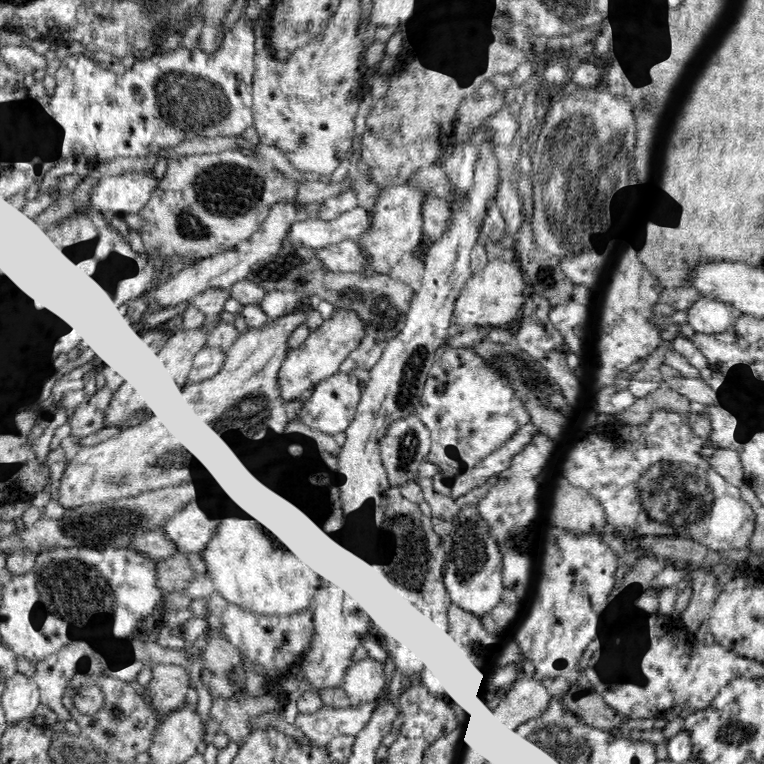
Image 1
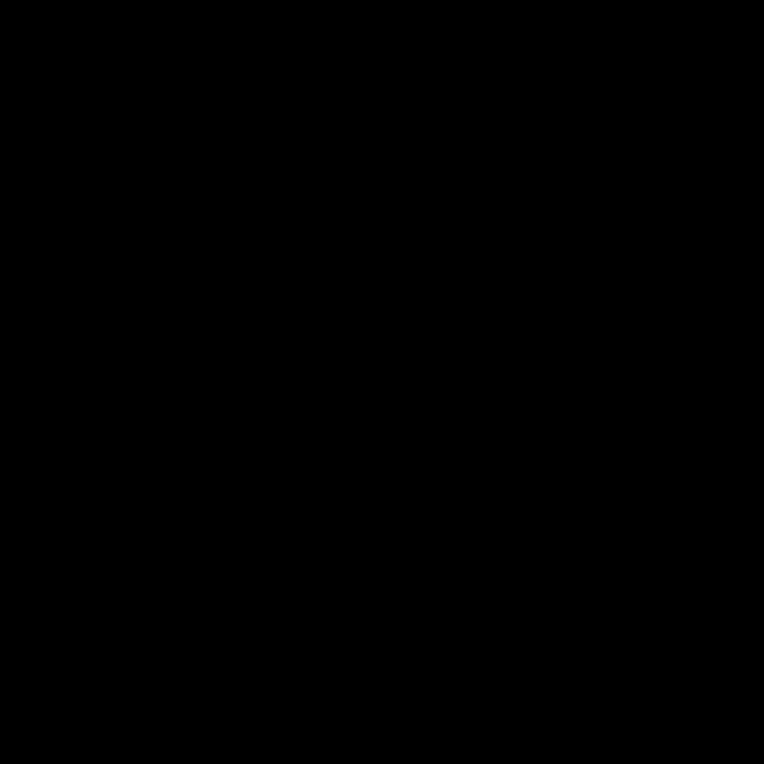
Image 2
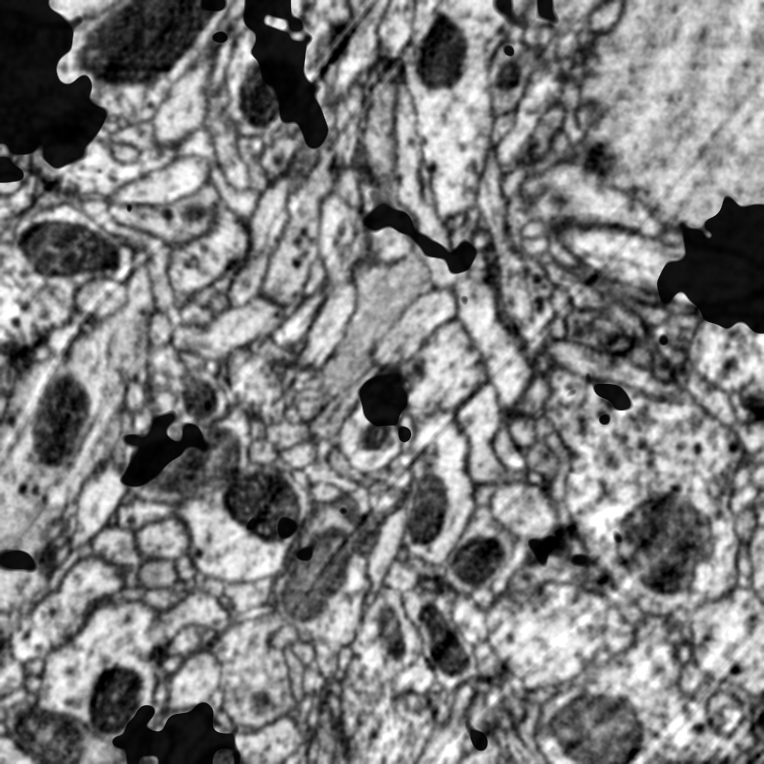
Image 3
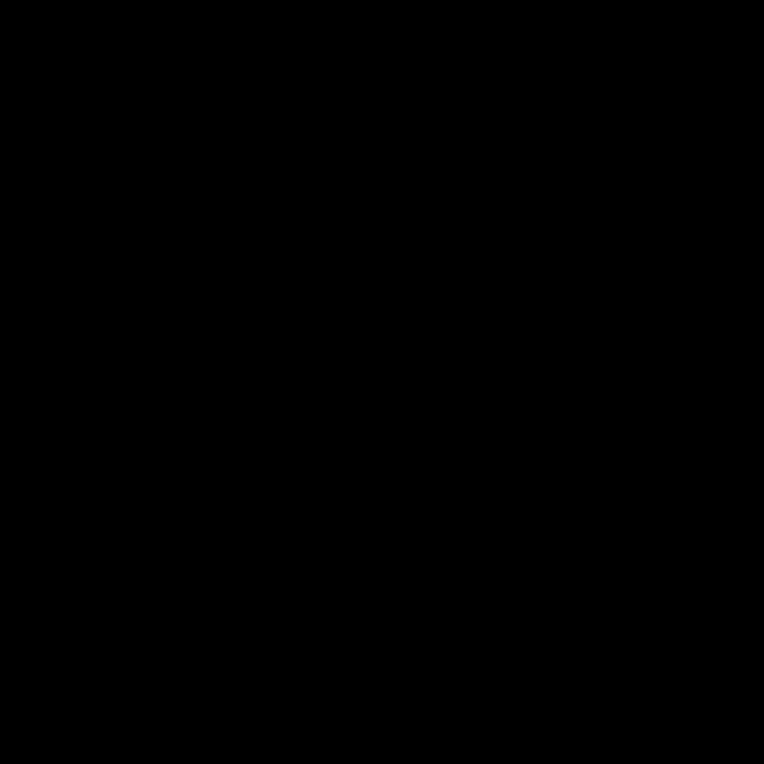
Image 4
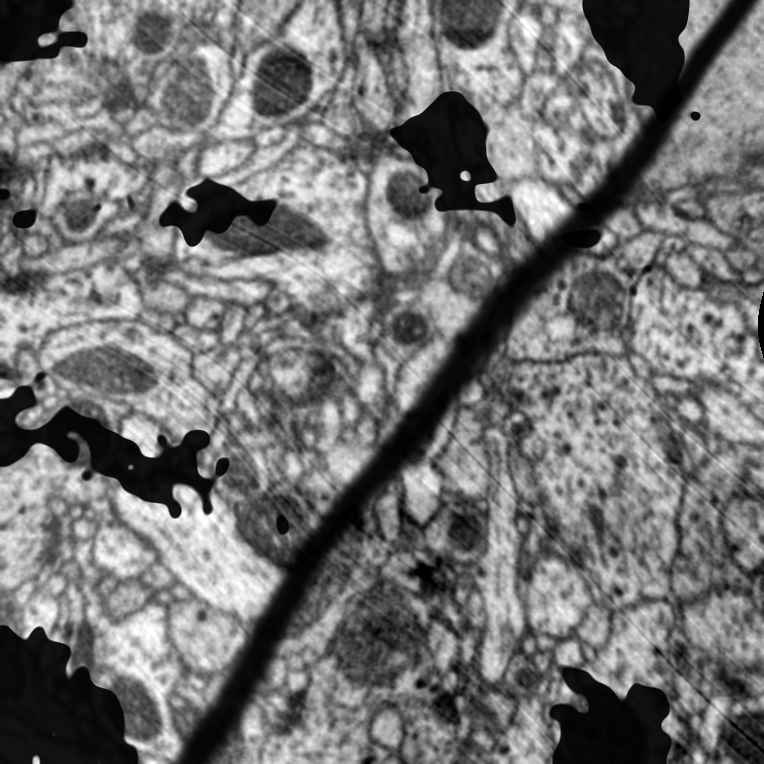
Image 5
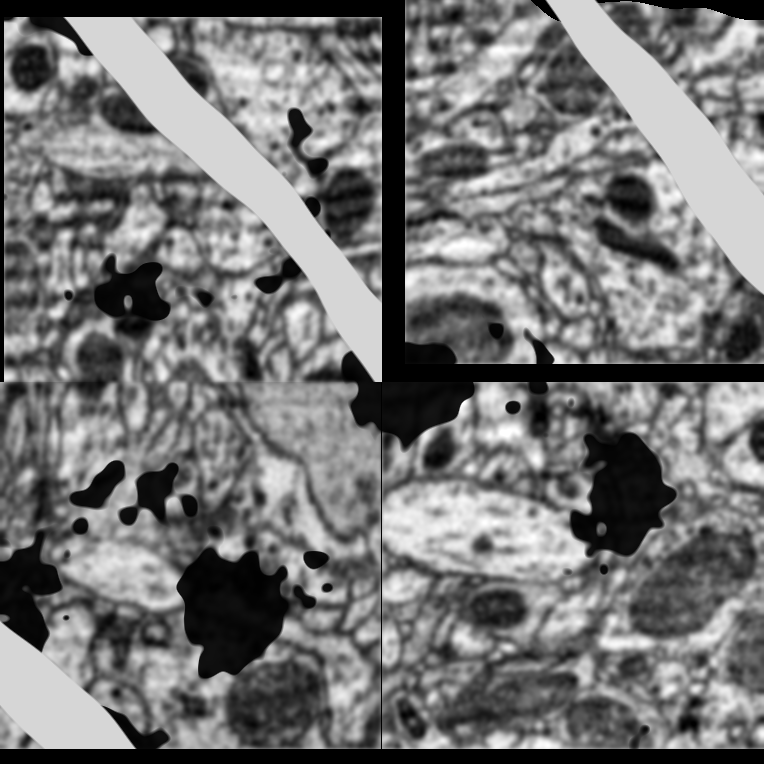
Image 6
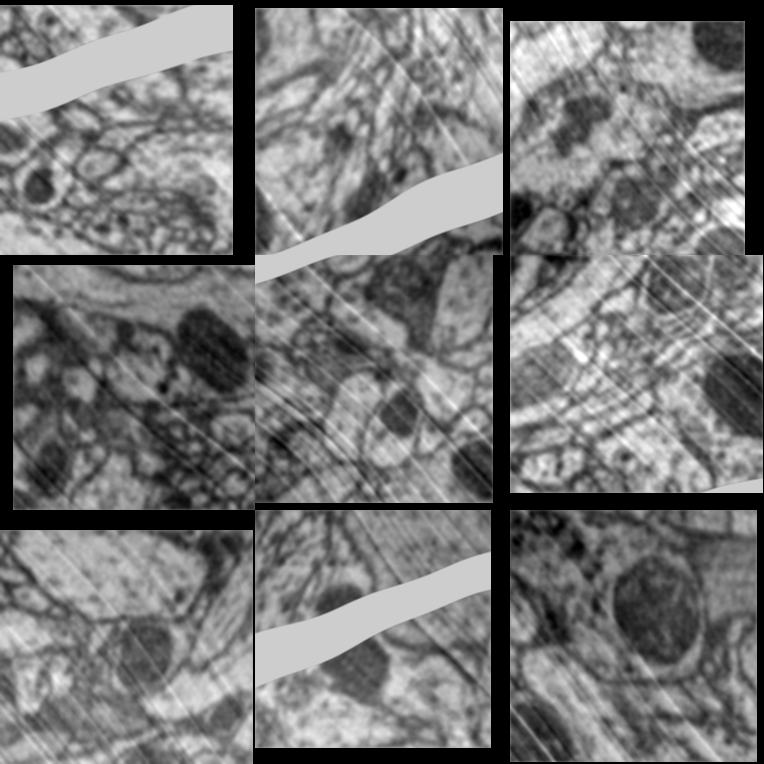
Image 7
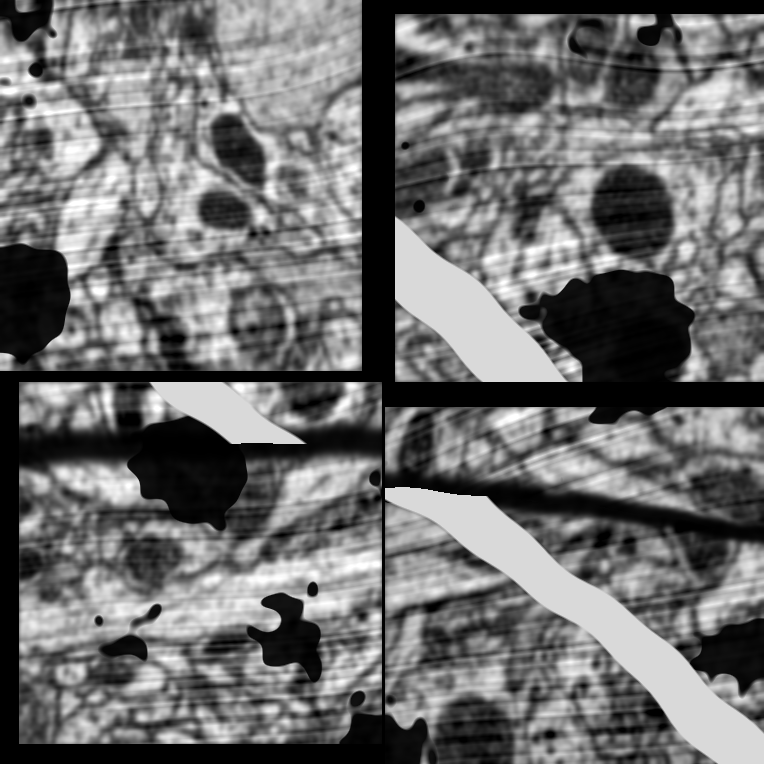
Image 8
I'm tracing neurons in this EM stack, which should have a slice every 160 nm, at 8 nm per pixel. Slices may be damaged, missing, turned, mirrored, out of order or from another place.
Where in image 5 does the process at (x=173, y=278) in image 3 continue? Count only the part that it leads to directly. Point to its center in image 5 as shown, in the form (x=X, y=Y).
(x=291, y=224)

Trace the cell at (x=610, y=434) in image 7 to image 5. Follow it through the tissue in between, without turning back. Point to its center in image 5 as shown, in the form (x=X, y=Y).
(x=203, y=313)

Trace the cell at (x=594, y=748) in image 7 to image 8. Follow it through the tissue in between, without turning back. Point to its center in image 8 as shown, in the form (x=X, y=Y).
(x=521, y=421)

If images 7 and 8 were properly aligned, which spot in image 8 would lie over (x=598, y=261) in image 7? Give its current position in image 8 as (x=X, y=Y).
(x=496, y=27)

